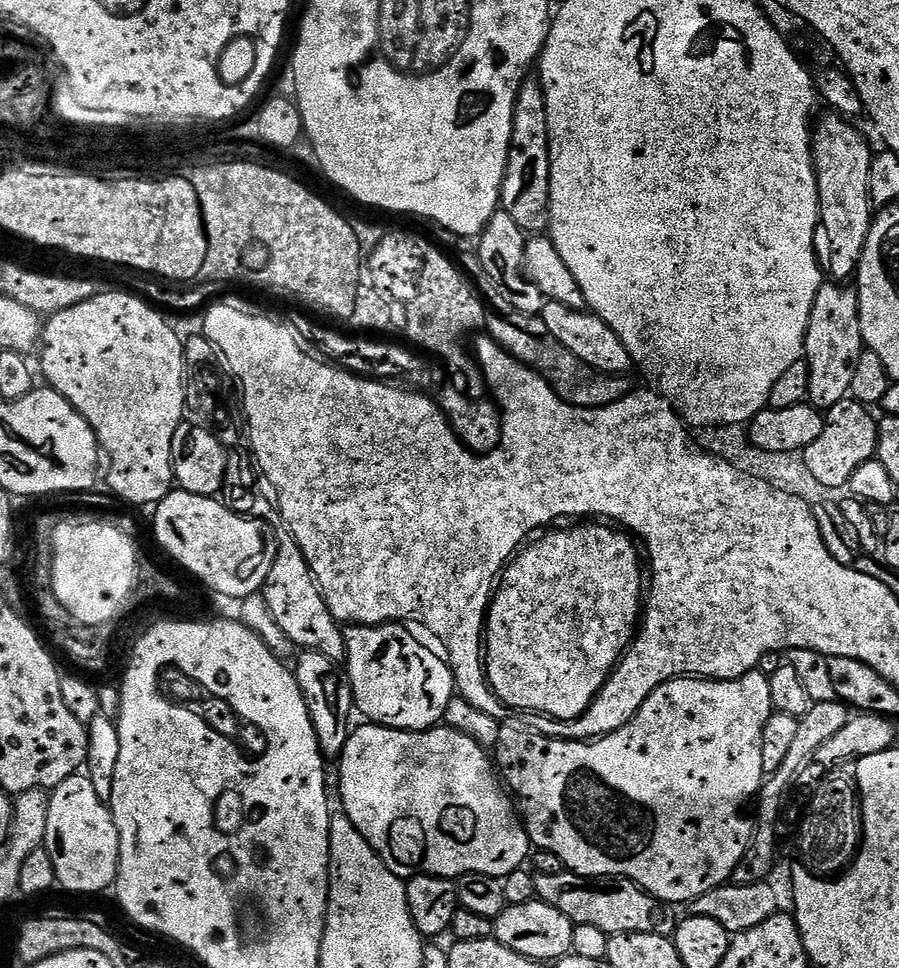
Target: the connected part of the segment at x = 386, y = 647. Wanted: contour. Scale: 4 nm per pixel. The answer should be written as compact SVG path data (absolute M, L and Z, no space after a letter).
M403 623L398 624L354 624L344 628L344 641L348 647L346 653L346 671L348 681L352 684L352 699L357 713L364 715L365 721L373 724L382 724L385 728L401 728L403 732L424 732L427 728L437 727L443 721L446 714L446 706L450 706L452 697L456 692L456 679L452 676L452 669L448 667L447 659L439 651L431 652L418 637L412 632L411 627Z

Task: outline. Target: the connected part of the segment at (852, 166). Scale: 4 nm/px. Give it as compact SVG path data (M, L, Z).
M827 114L820 121L815 121L812 130L812 161L818 178L818 190L820 191L820 228L822 236L828 239L828 264L826 260L826 272L833 281L848 282L855 277L860 259L866 246L866 238L872 229L874 209L872 199L868 193L870 182L870 162L874 155L874 148L864 141L864 136L855 128L855 123L849 122L839 114Z

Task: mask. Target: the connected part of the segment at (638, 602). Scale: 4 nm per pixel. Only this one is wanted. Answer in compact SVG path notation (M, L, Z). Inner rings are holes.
M576 522L571 526L560 526L537 535L531 543L521 548L509 560L496 585L496 591L492 593L492 603L488 605L488 619L482 645L484 672L488 676L487 684L492 687L492 693L505 709L517 708L520 712L540 712L541 717L552 716L568 721L578 718L587 711L593 698L602 690L602 686L624 657L628 645L636 638L638 625L642 619L642 601L646 596L646 572L645 569L644 572L640 569L640 556L642 560L642 552L637 541L627 531L617 530L604 522Z

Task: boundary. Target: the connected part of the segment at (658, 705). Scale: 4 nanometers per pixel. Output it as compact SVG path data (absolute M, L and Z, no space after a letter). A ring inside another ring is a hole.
M747 672L733 680L712 680L708 684L668 684L668 688L659 688L642 702L638 714L622 730L601 736L599 740L558 740L551 735L531 732L528 728L519 728L516 724L501 723L498 742L494 749L494 764L498 775L506 785L507 791L514 797L518 815L528 831L528 839L541 852L558 854L565 869L579 876L593 878L623 878L639 884L645 892L654 894L660 900L673 906L691 905L693 900L720 885L729 883L732 871L738 862L748 853L748 846L754 835L754 824L744 817L744 807L757 799L766 779L762 770L762 730L773 714L770 698L770 682L763 672Z

